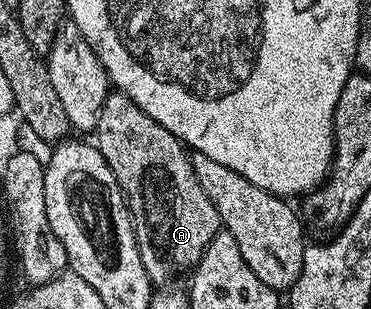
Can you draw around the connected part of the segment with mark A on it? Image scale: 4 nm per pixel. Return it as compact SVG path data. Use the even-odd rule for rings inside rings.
M113 92L101 109L95 131L95 145L125 192L129 213L133 215L133 230L137 233L139 256L143 260L143 268L149 281L154 287L161 288L172 283L176 274L189 269L192 271L205 257L218 234L222 233L223 227L215 204L211 204L207 192L203 192L195 176L193 159L185 143L177 139L170 130L163 128L163 124L151 120L151 116L147 116L147 112L143 112L143 108L139 108L139 104L131 101L126 94Z

